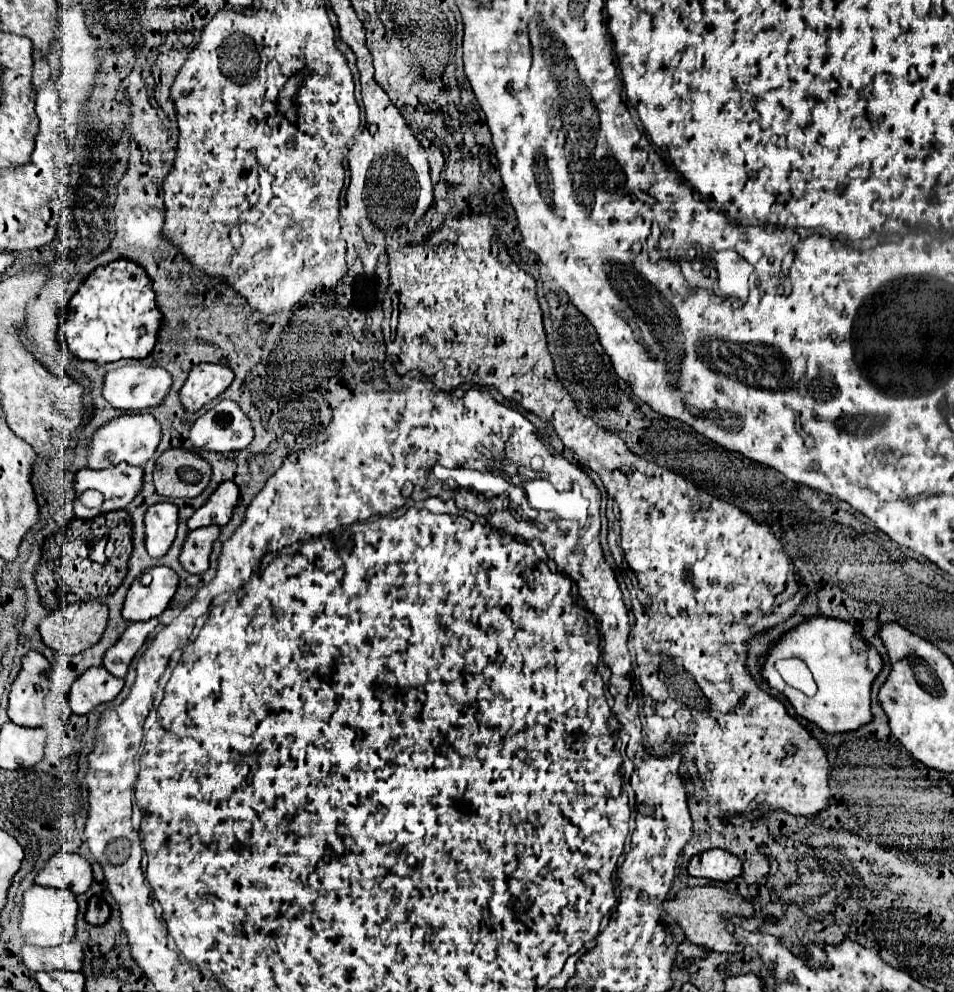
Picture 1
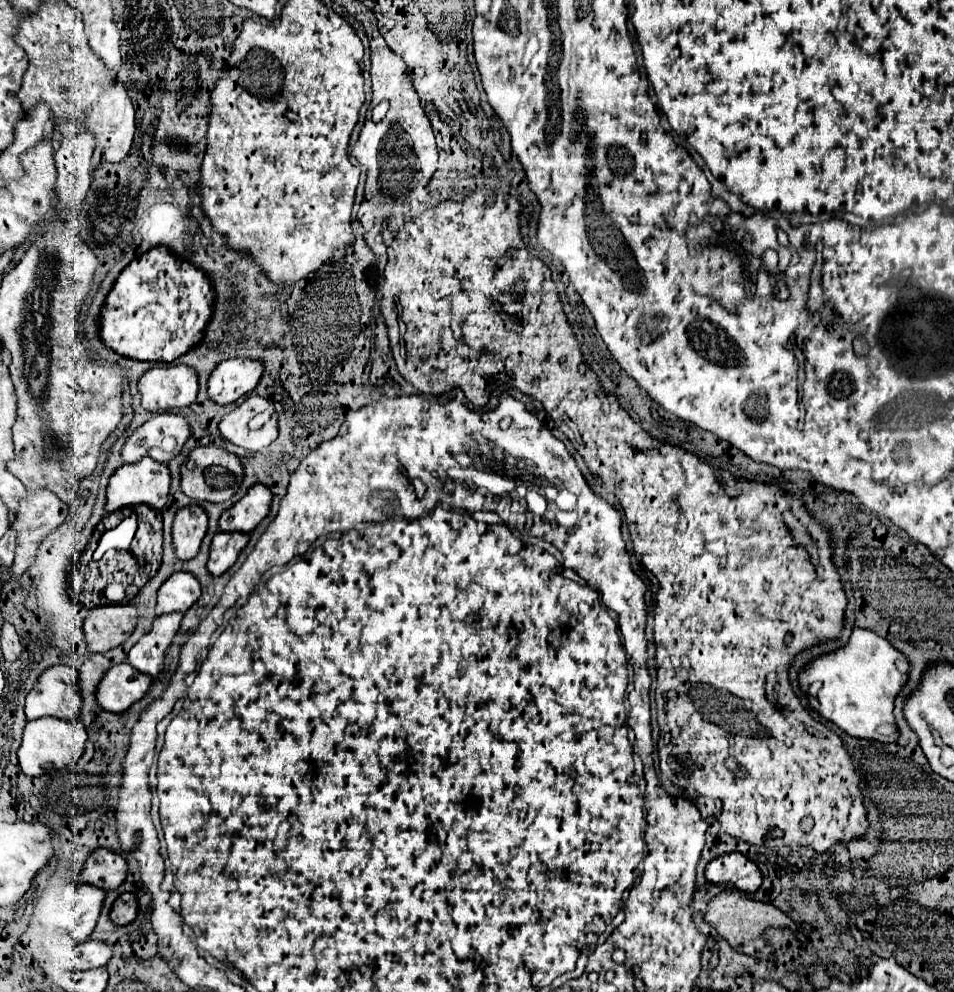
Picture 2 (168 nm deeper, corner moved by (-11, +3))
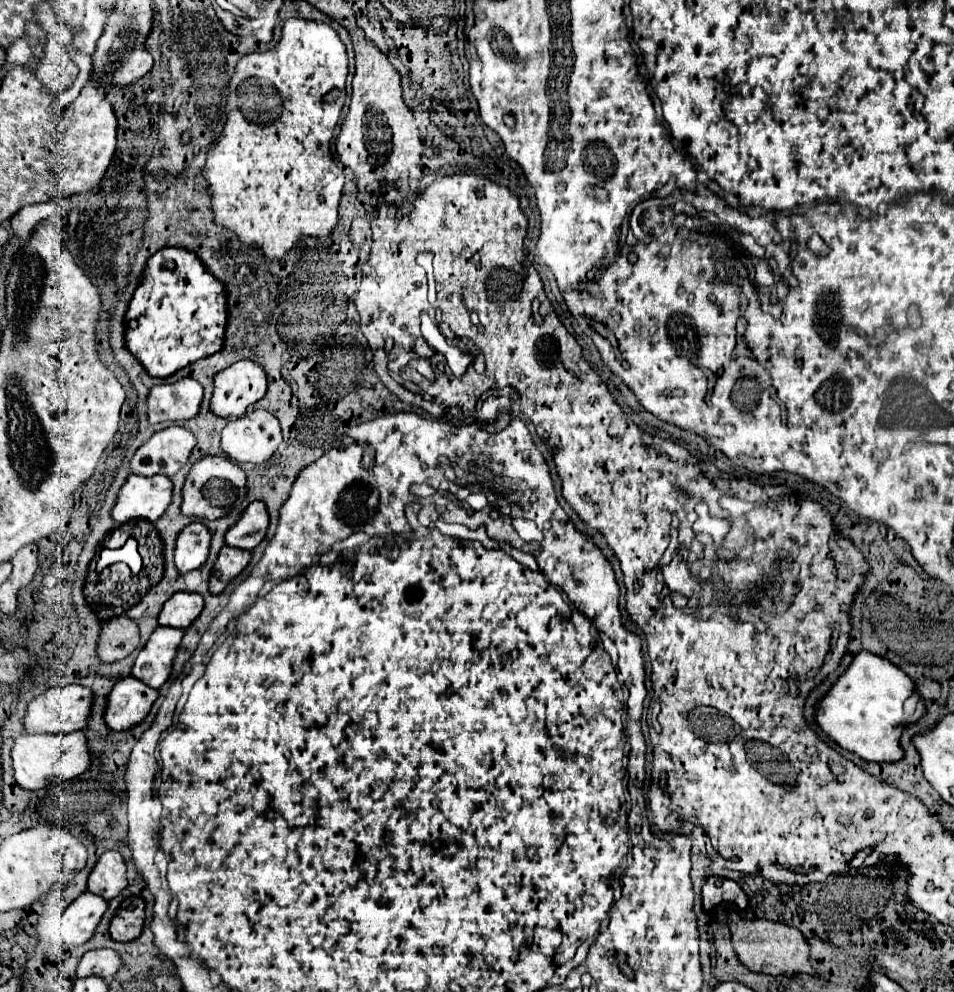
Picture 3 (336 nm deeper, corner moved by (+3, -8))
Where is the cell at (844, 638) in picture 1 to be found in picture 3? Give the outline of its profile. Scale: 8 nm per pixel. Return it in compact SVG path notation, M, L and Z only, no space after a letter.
M863 650L821 700L817 724L843 750L855 752L867 762L897 762L903 758L903 730L925 716L925 702L917 704L915 710L905 710L905 702L913 696L913 692L913 680L909 680L901 668Z

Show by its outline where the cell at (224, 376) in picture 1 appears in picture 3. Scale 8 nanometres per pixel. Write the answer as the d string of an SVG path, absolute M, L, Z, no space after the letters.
M251 360L235 362L215 376L211 410L217 416L243 416L249 406L267 392L267 374L263 366Z

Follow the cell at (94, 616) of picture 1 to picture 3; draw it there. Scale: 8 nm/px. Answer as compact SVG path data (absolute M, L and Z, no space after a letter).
M119 616L109 620L99 636L97 654L103 662L117 662L127 658L139 646L139 628L133 620Z

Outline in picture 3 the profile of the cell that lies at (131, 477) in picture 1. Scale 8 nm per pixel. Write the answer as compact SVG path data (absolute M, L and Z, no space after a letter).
M131 474L117 494L113 520L119 524L137 518L155 522L169 508L171 496L173 496L173 482L169 476Z

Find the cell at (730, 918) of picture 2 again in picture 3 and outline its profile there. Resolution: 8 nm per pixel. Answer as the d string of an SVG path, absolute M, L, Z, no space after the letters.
M731 916L729 920L731 934L733 934L733 946L739 954L739 960L753 972L771 974L771 976L795 976L795 974L815 974L809 962L809 944L797 928L769 922L765 918L761 920L743 920L737 916Z

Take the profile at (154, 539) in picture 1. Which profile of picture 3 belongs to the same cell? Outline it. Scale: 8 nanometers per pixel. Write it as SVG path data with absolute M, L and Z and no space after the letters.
M193 522L177 538L175 548L175 566L181 574L187 574L195 568L201 568L209 556L211 532L201 522Z

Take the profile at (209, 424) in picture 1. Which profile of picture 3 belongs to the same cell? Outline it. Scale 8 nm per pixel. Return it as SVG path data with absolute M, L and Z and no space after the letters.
M253 410L223 428L221 446L235 462L263 464L277 452L281 440L279 420L267 410Z

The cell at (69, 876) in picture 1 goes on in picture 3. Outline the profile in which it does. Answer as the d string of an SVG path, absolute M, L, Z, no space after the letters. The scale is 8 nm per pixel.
M115 850L105 852L89 876L89 892L113 900L127 886L127 864Z

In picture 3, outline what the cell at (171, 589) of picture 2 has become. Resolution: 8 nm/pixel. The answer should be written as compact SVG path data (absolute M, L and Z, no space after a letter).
M177 592L165 602L165 606L159 614L159 624L171 626L171 628L187 628L201 614L203 606L205 606L205 602L199 594Z

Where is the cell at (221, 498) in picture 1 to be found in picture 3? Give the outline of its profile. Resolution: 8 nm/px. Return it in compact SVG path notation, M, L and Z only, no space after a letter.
M253 502L243 512L239 522L229 528L225 542L241 550L255 550L263 542L267 528L269 528L269 514L267 514L265 504Z

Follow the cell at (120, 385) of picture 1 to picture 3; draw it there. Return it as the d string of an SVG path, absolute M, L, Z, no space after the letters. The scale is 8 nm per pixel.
M183 378L175 384L153 386L147 398L149 422L179 422L197 416L203 400L203 386L193 378Z

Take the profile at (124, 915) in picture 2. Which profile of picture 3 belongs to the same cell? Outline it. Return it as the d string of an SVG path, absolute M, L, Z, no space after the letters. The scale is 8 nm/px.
M141 896L127 898L117 916L111 920L111 938L117 942L131 942L141 936L145 924L145 900Z

